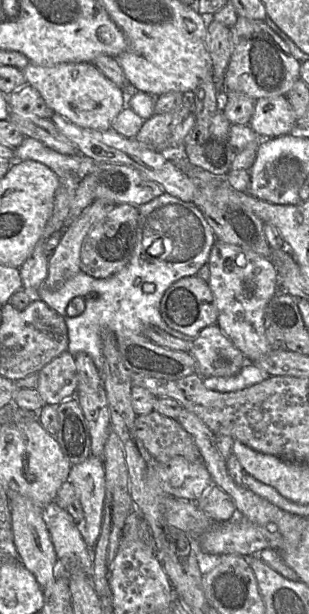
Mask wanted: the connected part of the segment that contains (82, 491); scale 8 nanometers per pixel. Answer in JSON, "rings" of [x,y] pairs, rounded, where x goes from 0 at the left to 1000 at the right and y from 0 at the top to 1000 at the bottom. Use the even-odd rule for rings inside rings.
{"rings":[[[291,741],[265,754],[233,757],[217,783],[239,792],[272,837],[252,862],[282,891],[298,894],[333,849],[340,769],[330,748]]]}

